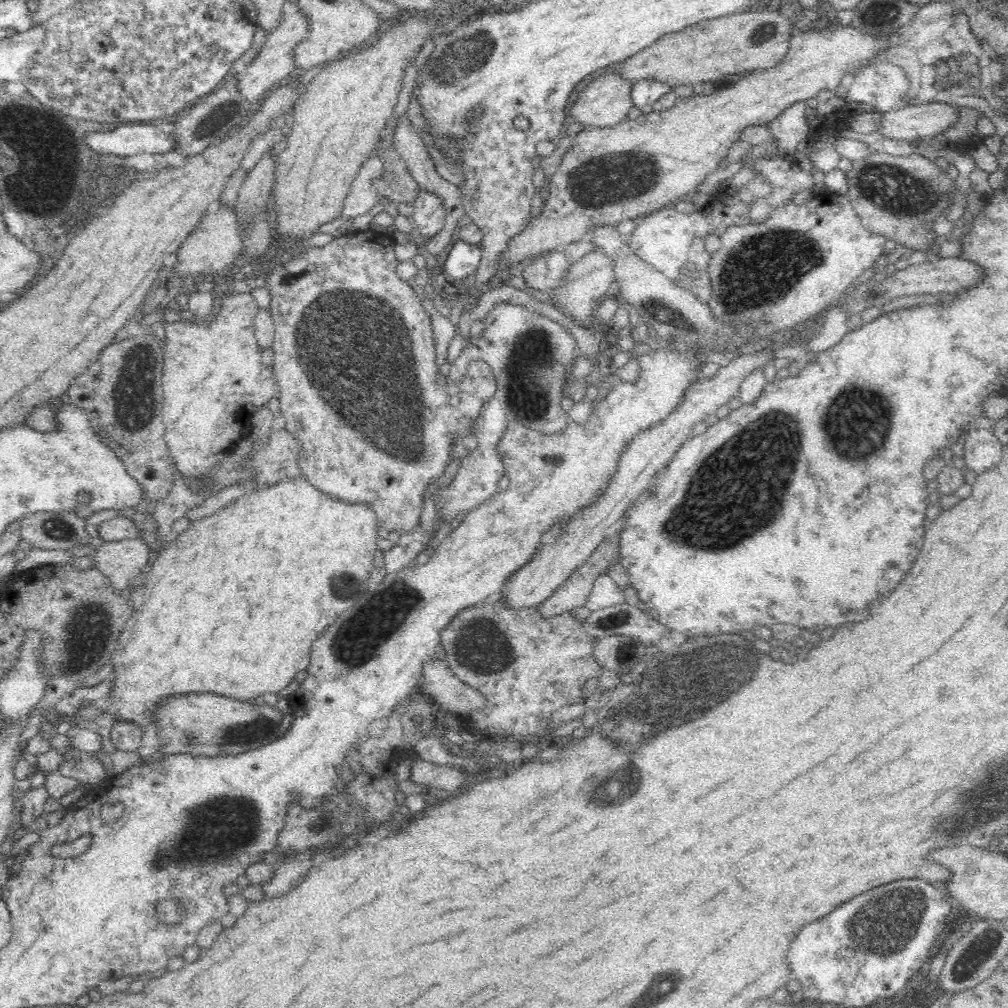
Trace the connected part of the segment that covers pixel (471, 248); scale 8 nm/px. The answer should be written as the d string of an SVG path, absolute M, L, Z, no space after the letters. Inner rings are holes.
M454 240L445 261L446 272L463 286L471 281L481 263L483 251L478 245Z

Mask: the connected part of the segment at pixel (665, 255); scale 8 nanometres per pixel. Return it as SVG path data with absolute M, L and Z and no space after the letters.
M754 174L754 178L750 180L749 184L736 195L730 196L722 192L712 194L713 197L704 211L706 214L700 210L685 214L676 211L674 205L669 205L643 216L636 221L633 233L626 239L629 247L640 260L646 261L672 281L680 283L684 276L691 272L687 253L694 238L704 239L706 235L712 233L721 236L729 226L752 223L749 217L749 208L751 207L749 204L754 199L768 197L772 194L772 187L770 187L770 182L764 182L764 177L761 174Z

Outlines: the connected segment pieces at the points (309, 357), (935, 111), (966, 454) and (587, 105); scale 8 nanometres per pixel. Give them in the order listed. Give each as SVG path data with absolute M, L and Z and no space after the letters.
M371 228L367 231L356 231L355 233L350 233L349 235L342 235L339 238L332 239L328 244L322 247L314 247L307 250L300 255L296 255L294 258L291 258L291 261L285 262L280 261L278 259L272 261L272 268L265 273L264 278L259 278L259 285L266 288L271 296L271 306L270 311L273 316L273 321L275 324L275 337L273 340L273 362L272 367L274 371L274 376L276 378L276 383L278 387L278 391L282 396L280 396L280 409L279 413L286 418L286 427L285 430L288 430L289 433L292 433L294 437L298 437L301 443L301 452L299 455L299 464L301 473L304 473L304 476L310 480L310 484L314 484L318 490L322 490L322 492L326 492L326 494L330 494L330 496L336 496L336 498L344 501L348 501L350 503L364 503L370 507L372 510L376 512L377 518L377 529L382 527L386 528L386 531L389 533L410 533L414 532L418 526L420 526L420 514L422 514L423 508L423 496L424 490L428 486L429 482L434 482L434 480L438 480L443 474L444 470L450 461L454 457L454 441L455 438L464 438L464 436L470 435L472 428L476 426L476 420L480 418L480 412L482 412L482 406L486 403L497 390L496 378L494 377L494 373L490 368L490 365L484 361L472 361L468 368L468 372L466 374L466 378L464 380L454 383L454 381L450 382L447 378L444 377L444 373L438 369L436 364L436 355L435 351L435 338L433 335L433 328L431 325L431 318L428 316L428 313L424 311L422 305L420 305L420 298L416 295L416 292L410 285L408 285L407 281L402 280L397 273L398 259L396 259L396 255L394 255L394 245L396 241L399 239L398 236L392 234L381 234Z
M934 101L901 105L896 110L881 113L877 132L884 139L929 139L957 123L957 108L956 105Z
M976 418L966 432L964 447L961 447L965 466L974 474L988 471L1001 461L1003 445L994 435L995 422L990 418Z
M606 72L604 75L593 80L579 92L577 100L570 107L570 114L576 122L586 128L608 127L618 124L627 118L628 110L633 106L631 88L634 86L629 80L622 78L617 72Z

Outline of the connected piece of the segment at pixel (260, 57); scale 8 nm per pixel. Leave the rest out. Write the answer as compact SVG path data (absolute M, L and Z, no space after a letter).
M297 10L295 13L287 16L273 31L267 33L266 42L260 52L255 56L255 59L246 66L246 69L241 74L237 74L236 78L238 90L240 94L253 104L263 99L266 94L279 86L280 80L290 78L292 70L295 66L295 51L296 47L300 46L304 40L308 40L309 22L307 16Z

